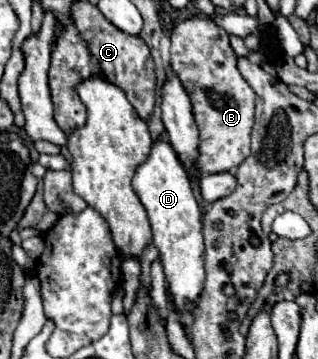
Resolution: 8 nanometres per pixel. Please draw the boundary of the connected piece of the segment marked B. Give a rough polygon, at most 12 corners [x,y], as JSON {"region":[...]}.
{"region":[[210,17],[172,31],[192,101],[198,169],[250,155],[256,97]]}

